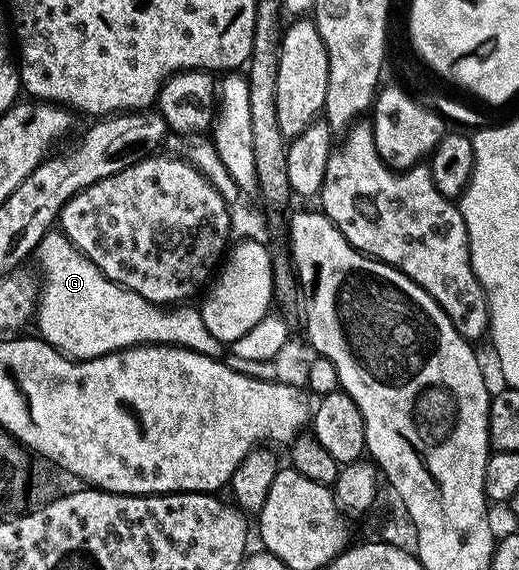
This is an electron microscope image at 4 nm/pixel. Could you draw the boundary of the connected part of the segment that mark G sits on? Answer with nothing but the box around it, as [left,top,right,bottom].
[33,231,221,361]

